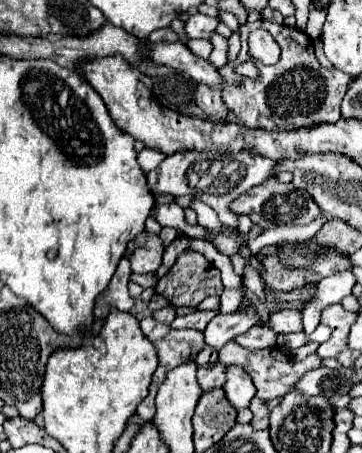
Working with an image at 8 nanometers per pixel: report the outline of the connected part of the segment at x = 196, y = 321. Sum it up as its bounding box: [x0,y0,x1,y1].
[172,311,216,331]

